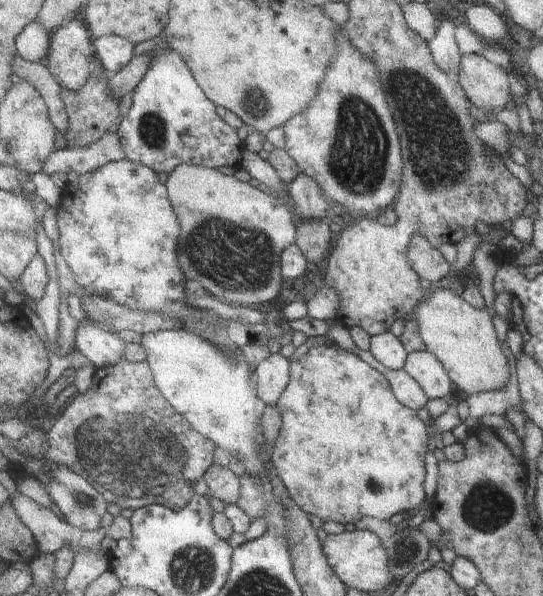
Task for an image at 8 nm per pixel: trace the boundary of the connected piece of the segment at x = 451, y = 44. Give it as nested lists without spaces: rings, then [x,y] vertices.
[[[447,19],[442,21],[435,39],[428,45],[432,49],[436,65],[439,65],[444,73],[460,76],[463,54],[457,43],[454,24],[455,22]]]

